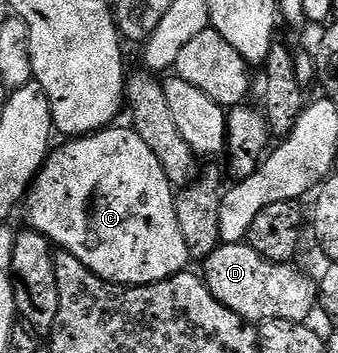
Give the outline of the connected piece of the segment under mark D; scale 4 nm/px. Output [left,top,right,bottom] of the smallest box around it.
[204,242,319,325]

